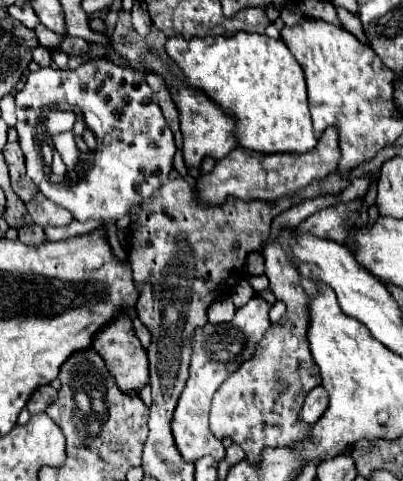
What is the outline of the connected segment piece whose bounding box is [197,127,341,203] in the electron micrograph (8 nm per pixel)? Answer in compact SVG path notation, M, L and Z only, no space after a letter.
M329 127L321 135L317 147L305 155L285 153L285 155L261 155L257 151L245 151L243 147L233 149L227 157L217 161L215 169L197 181L197 191L203 201L209 203L223 203L227 197L237 197L243 201L263 199L263 201L275 201L285 195L293 195L313 181L321 181L327 175L335 173L339 165L339 135L337 129Z

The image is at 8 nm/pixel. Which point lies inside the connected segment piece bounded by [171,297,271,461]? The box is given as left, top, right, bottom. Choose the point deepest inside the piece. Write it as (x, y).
(218, 350)

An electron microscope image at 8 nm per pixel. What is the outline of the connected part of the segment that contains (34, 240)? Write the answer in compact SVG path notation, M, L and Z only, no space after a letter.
M25 225L19 229L19 241L27 245L41 245L45 243L45 233L39 225Z

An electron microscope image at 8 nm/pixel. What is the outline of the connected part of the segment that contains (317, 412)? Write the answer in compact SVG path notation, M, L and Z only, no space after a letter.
M315 387L307 397L301 409L301 421L315 423L327 409L327 393L323 387Z

